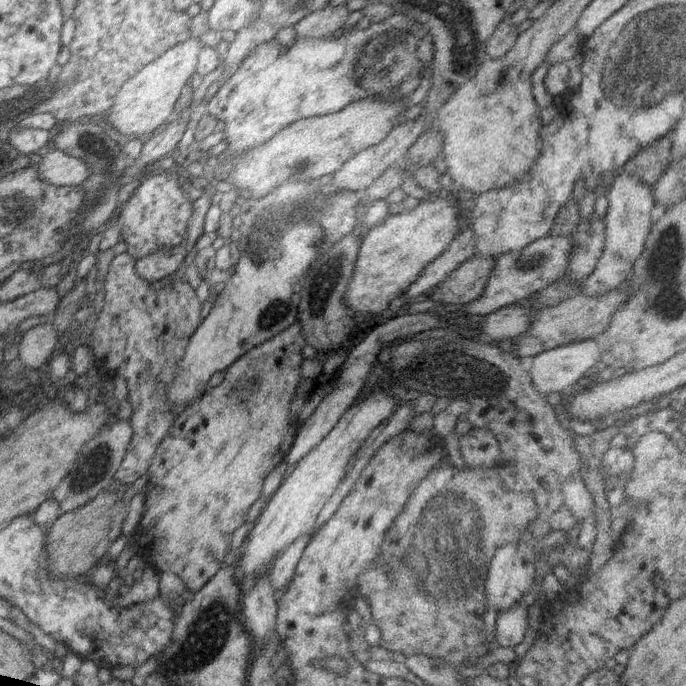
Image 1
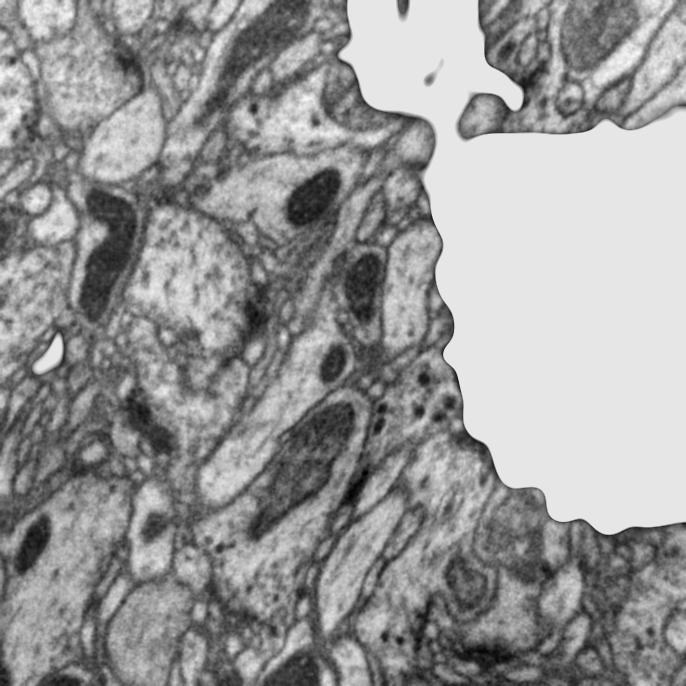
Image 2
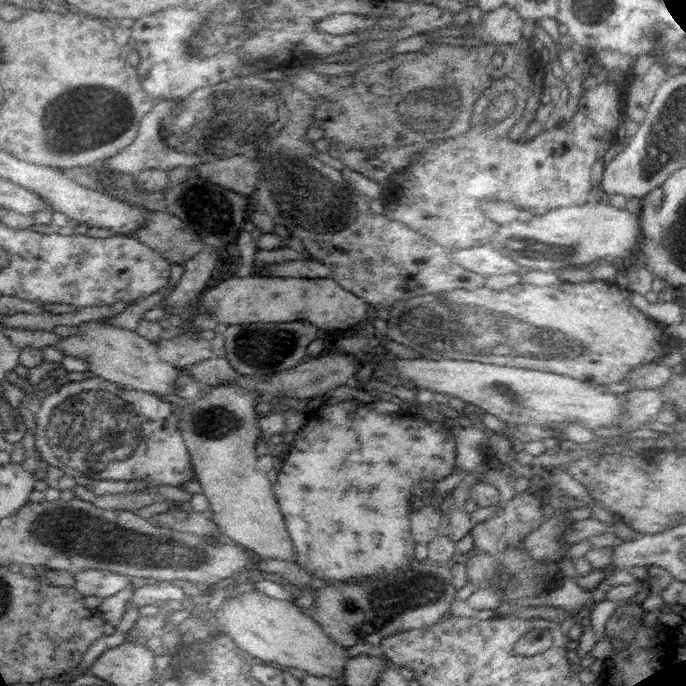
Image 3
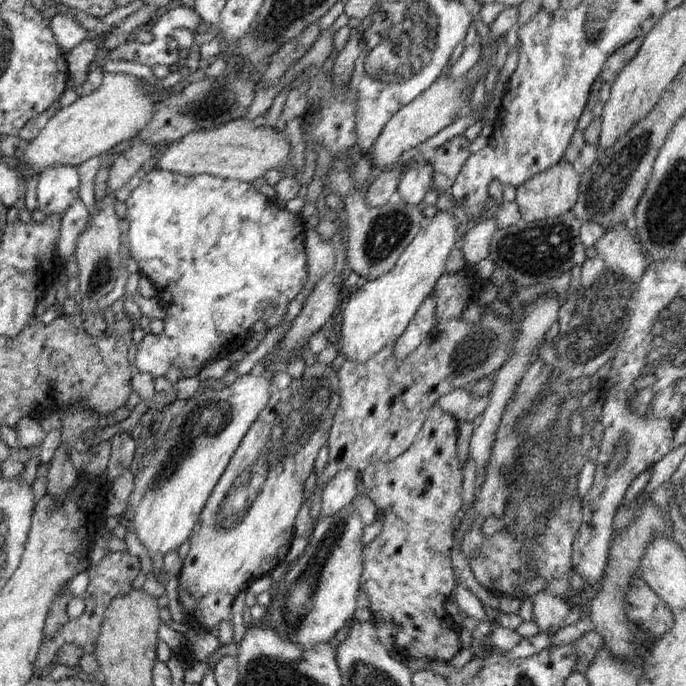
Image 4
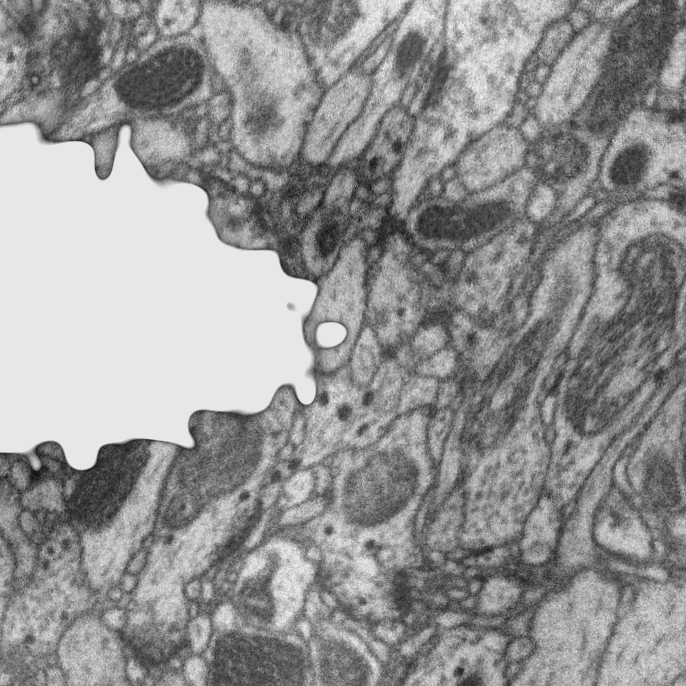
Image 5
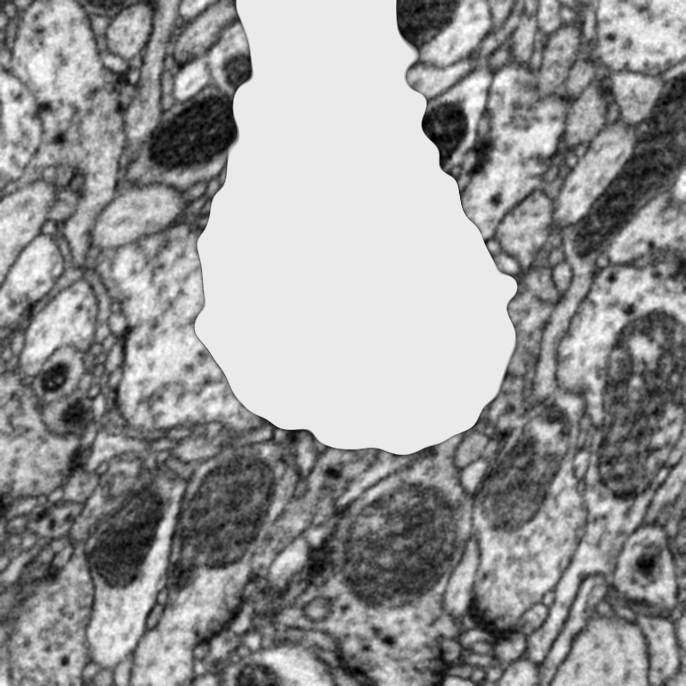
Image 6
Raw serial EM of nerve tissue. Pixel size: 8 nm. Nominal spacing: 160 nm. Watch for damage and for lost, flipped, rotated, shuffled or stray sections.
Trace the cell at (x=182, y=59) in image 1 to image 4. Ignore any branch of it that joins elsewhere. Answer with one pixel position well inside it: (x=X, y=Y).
(x=117, y=113)

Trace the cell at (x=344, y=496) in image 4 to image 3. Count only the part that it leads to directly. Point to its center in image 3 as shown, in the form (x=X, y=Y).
(x=482, y=259)

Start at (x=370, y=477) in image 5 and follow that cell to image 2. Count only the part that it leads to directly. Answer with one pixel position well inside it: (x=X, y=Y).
(x=452, y=476)

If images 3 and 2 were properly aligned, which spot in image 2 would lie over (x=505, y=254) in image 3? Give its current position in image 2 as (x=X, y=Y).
(x=353, y=535)

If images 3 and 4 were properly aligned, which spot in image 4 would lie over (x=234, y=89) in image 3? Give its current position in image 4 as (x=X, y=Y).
(x=619, y=333)

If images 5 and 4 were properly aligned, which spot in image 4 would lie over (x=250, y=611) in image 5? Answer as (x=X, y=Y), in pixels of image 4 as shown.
(x=279, y=651)

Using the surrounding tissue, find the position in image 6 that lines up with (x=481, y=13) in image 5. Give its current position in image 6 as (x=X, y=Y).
(x=524, y=93)

